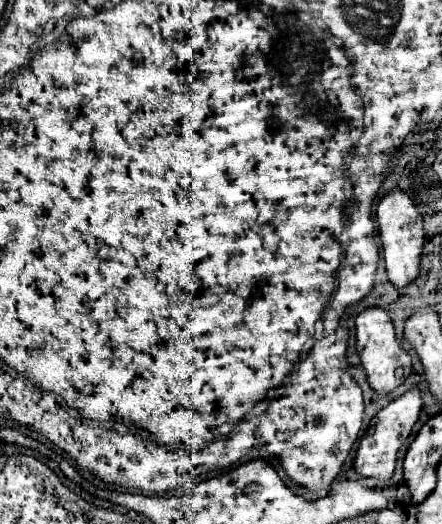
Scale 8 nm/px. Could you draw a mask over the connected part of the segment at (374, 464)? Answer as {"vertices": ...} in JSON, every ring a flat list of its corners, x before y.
{"vertices":[[413,385,407,393,403,393,401,397,393,399,387,407,383,407,371,421,371,427,367,429,367,433,363,435,357,455,355,455,355,471,363,477,375,477,381,481,391,479,393,471,395,471,395,461,397,461,397,451,403,445,403,441,409,437,419,413,421,413,421,389,417,385]]}

